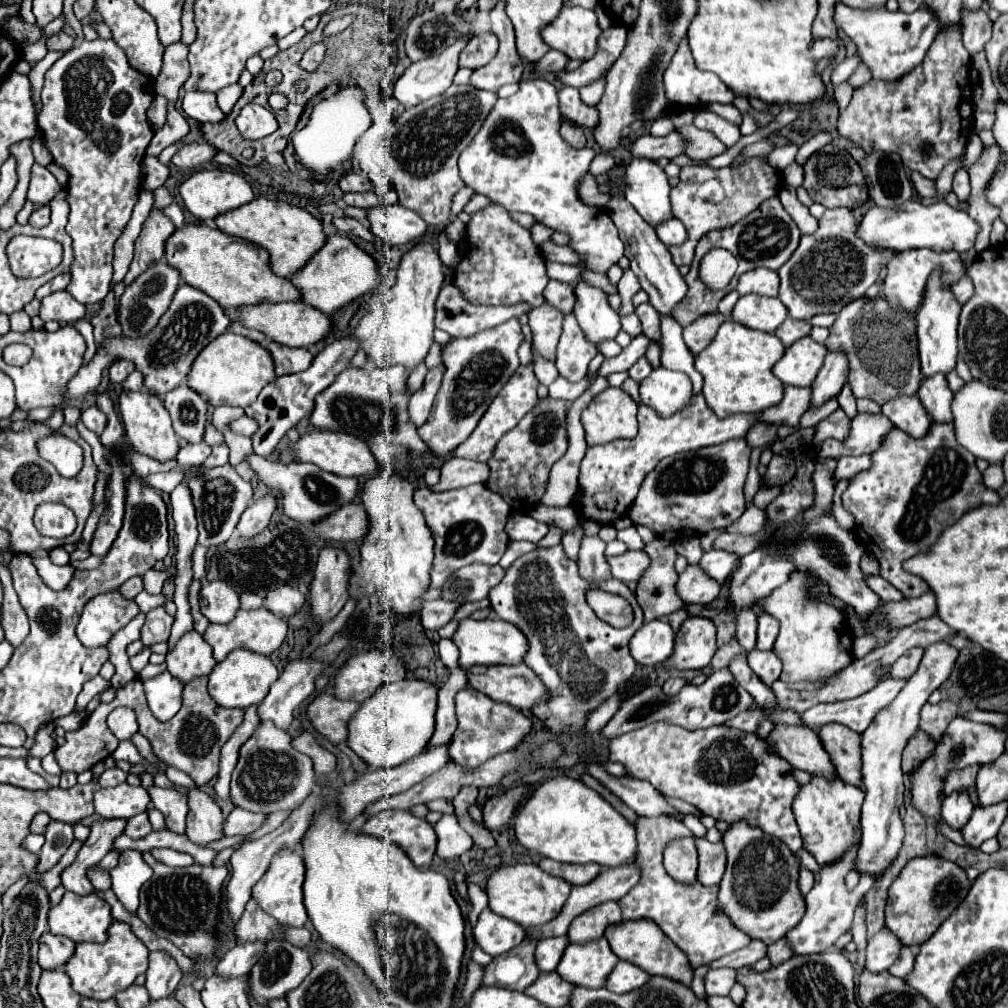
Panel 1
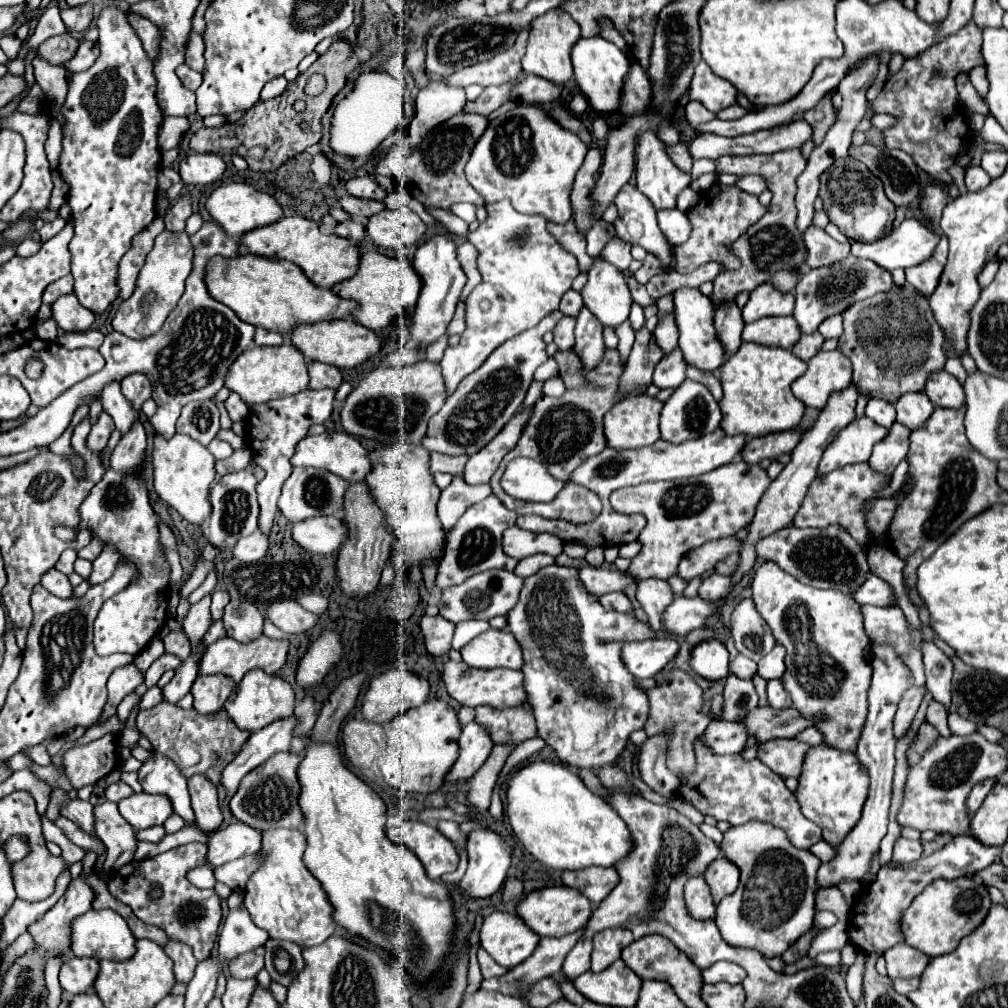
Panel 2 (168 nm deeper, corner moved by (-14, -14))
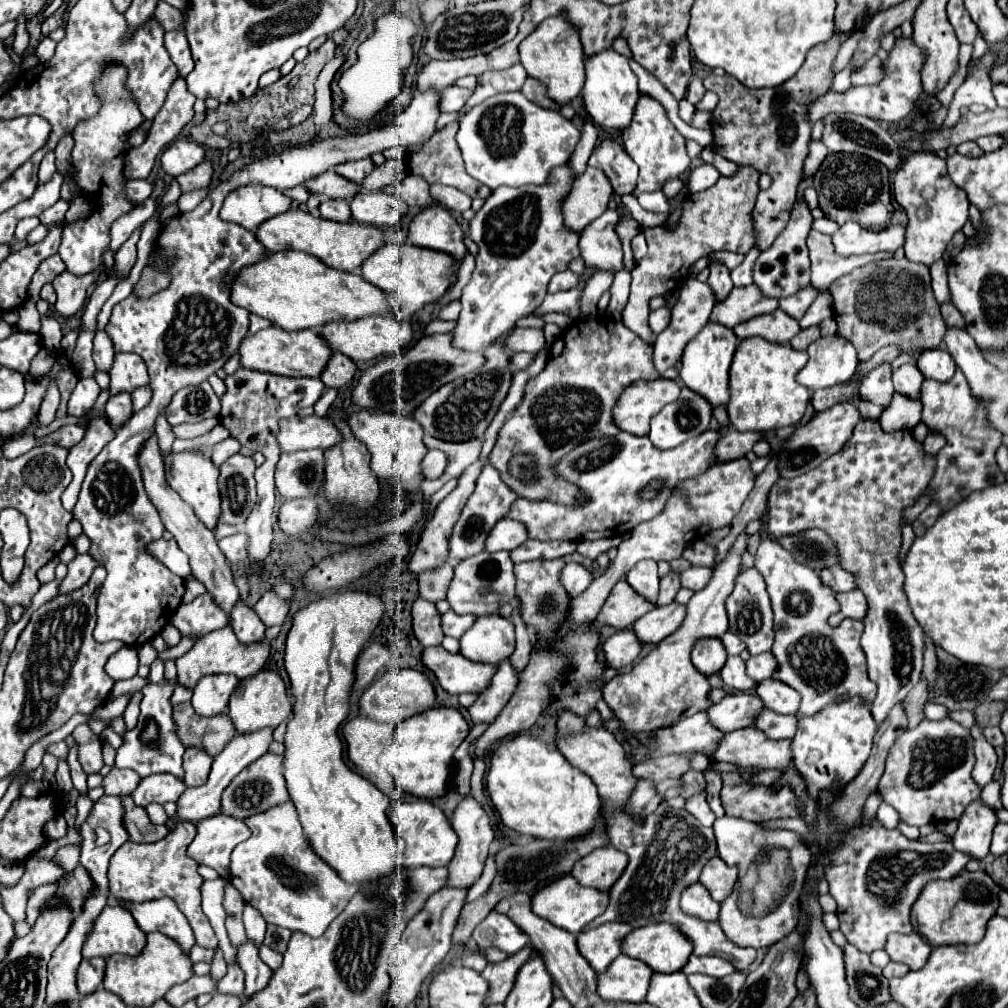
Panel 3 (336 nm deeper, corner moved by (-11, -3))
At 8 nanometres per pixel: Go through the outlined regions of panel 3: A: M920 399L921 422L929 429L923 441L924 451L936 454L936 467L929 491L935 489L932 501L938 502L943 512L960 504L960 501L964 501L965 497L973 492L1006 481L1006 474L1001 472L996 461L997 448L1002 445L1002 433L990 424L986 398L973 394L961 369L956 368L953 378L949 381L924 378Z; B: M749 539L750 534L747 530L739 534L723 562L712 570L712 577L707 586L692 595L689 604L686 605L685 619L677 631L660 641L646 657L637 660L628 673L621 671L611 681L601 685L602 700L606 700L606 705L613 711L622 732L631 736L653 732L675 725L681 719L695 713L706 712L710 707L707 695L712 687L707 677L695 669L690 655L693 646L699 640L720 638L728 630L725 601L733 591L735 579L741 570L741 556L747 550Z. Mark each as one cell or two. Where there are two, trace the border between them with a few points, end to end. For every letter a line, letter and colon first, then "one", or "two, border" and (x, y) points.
A: two, border (929, 430), (938, 431), (945, 439), (944, 445), (936, 454)
B: one

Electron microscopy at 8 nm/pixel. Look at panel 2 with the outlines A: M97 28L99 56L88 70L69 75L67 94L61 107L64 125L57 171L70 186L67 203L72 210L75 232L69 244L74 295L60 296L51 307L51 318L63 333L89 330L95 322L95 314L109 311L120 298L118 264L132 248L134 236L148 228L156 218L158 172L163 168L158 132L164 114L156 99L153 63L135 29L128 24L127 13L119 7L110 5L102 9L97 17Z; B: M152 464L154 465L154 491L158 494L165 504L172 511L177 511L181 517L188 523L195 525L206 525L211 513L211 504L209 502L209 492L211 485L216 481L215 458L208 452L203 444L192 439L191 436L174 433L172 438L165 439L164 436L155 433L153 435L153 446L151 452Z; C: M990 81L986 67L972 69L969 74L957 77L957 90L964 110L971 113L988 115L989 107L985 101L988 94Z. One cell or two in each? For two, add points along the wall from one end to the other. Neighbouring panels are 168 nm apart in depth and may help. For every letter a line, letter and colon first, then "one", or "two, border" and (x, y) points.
A: two, border (75, 294), (76, 299), (82, 305), (95, 313)
B: one
C: two, border (968, 74), (971, 85), (984, 97)

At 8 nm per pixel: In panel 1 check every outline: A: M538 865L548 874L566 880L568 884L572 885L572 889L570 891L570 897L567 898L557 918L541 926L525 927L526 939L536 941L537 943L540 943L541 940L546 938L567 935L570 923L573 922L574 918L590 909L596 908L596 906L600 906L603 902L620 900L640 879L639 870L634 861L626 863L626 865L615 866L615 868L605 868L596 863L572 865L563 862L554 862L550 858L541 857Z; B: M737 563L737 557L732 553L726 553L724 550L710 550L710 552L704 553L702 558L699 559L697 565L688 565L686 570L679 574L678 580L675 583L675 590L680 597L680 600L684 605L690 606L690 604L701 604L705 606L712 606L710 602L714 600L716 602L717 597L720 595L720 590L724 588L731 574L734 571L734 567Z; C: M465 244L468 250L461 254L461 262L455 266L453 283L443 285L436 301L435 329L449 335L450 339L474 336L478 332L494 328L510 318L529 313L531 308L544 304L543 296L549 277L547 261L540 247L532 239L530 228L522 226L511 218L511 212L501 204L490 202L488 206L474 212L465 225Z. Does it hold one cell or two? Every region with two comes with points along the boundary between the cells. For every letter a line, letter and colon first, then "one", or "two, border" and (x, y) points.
A: two, border (603, 867), (587, 883), (572, 886)
B: two, border (698, 564), (708, 576), (722, 587)
C: two, border (452, 283), (471, 304), (511, 306), (522, 303), (530, 309)

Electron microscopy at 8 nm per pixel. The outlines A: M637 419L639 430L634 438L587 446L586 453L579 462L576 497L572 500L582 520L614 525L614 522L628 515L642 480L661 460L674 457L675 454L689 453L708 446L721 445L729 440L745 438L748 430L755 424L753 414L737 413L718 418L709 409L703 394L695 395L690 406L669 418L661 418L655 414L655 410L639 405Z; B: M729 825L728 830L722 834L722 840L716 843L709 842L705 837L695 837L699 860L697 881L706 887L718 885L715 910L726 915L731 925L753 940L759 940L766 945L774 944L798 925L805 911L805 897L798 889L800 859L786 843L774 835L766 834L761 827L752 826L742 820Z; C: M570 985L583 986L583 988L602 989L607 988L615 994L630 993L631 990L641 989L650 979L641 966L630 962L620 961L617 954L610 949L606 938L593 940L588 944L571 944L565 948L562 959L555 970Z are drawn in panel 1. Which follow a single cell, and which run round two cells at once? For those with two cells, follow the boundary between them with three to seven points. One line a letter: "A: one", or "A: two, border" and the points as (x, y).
A: one
B: two, border (721, 841), (726, 853), (726, 865), (718, 884)
C: two, border (621, 961), (609, 974), (605, 987)

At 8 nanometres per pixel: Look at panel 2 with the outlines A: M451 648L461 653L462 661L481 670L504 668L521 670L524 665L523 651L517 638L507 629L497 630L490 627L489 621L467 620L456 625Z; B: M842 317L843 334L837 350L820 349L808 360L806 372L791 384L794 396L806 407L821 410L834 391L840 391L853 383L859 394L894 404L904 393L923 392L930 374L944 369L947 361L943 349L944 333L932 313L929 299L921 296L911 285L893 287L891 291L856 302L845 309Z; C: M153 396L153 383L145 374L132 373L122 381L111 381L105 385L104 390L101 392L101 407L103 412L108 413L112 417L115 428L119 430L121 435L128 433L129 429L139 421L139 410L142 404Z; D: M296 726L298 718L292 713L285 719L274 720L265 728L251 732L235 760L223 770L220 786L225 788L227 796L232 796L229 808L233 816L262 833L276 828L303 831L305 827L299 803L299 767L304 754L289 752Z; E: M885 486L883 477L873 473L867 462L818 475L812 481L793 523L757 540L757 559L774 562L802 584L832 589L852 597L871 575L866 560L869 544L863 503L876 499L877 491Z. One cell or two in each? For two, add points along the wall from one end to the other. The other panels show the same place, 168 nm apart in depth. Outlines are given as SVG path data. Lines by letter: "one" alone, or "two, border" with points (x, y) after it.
A: two, border (491, 627), (475, 635), (458, 650)
B: two, border (837, 348), (851, 363), (852, 383)
C: two, border (119, 381), (121, 393), (137, 411)
D: two, border (288, 751), (276, 752), (258, 766), (253, 767), (240, 780), (233, 795)
E: two, border (793, 522), (796, 526), (801, 527), (823, 526), (830, 523), (840, 524), (866, 549)

